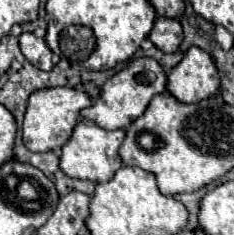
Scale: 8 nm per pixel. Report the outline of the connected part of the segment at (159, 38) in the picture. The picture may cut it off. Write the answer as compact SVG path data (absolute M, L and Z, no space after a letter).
M159 17L149 33L149 39L155 47L159 47L163 53L175 53L183 41L181 23L177 19L165 19Z

